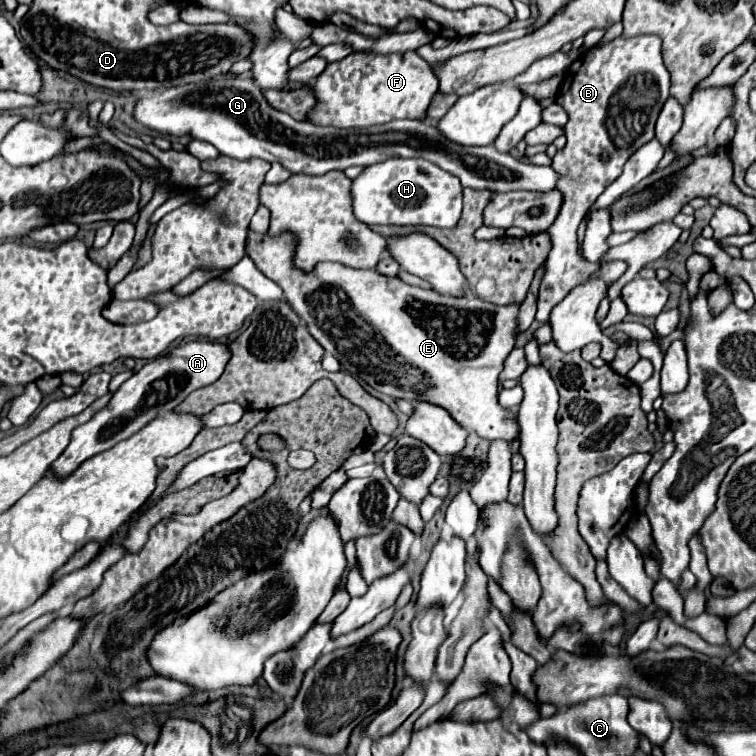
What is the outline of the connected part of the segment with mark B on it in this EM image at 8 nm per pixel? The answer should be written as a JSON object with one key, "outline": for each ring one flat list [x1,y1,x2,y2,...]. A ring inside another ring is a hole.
{"outline":[[637,35,631,39,617,37,613,41,595,45,589,51,581,53,581,57,575,63,571,63,571,67,565,71,565,79,557,95,557,103,563,105,569,113,569,121,565,125,567,145,561,151,557,151,551,163,551,167,559,175,557,187,563,191,563,209,559,211,555,225,551,225,549,229,553,247,551,247,551,255,547,255,547,261,545,261,547,273,539,289,537,315,535,315,537,321,547,323,553,307,561,302,574,287,587,283,589,277,599,271,597,263,589,263,577,253,577,227,585,211,599,197,599,193,603,193,603,189,621,175,621,169,625,161,631,157,631,153,635,153,641,145,645,145,655,137,655,121,667,97,669,97,669,73,661,59,661,39,655,35]]}

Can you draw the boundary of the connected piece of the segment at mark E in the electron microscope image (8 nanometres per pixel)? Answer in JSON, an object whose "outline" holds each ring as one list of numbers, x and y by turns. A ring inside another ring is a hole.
{"outline":[[249,231,247,235,247,255,255,261,259,271,263,271,271,281,275,281,283,289,287,301,307,323,307,329,313,335,313,339,327,353,331,353,347,373,369,383,373,389,393,399,425,401,439,405,447,409,447,413,451,413,451,417,463,429,475,431,481,439,503,439,507,443,519,439,519,423,515,419,515,413,497,403,497,377,503,371,503,361,515,347,515,337,519,333,519,305,493,305,475,295,463,297,463,301,455,301,453,297,443,297,435,291,411,287,395,277,383,277,375,269,361,271,335,263,323,263,317,265,311,273,299,273,299,269,291,265,293,249,295,239,291,235,267,237,267,233,261,235,255,231],[353,315,363,317,365,323,353,323]]}

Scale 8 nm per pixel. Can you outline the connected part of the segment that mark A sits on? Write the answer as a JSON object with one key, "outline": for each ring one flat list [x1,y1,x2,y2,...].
{"outline":[[187,341,185,345,173,347,167,355,153,359,147,363,141,371,137,371,131,379,127,379,119,391,113,395,111,405,103,411,99,411,91,421,79,425,73,431,71,443,65,449,65,453,51,465,51,471,55,477,67,477,71,475,85,459,111,449,115,443,131,437,137,433,137,429,145,427,149,421,153,421,159,415,167,415,173,411,191,391,215,383,227,361,231,359,231,351,223,343,215,341]]}

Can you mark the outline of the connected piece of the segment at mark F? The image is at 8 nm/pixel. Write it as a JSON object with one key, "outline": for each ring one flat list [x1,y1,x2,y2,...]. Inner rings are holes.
{"outline":[[359,51,341,61,329,63,327,71,317,77,315,93,319,93,319,101,323,101,323,105,317,103,311,115,313,119,309,121,335,127,373,127,377,123,389,123,395,119,423,119,437,89,439,81,435,81,431,65,415,51,387,55],[353,71,361,73,359,85,351,83]]}

